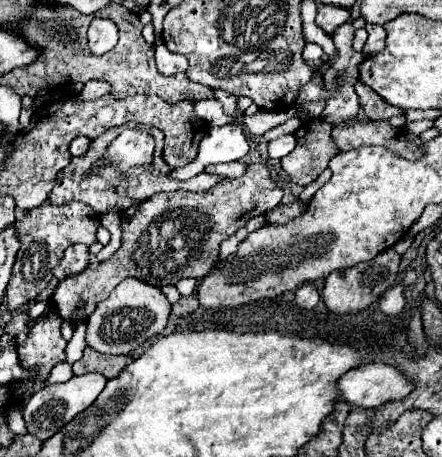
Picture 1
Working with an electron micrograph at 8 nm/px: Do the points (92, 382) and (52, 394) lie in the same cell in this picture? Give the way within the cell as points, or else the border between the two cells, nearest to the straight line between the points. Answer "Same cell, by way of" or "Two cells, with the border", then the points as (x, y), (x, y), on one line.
Same cell, by way of (73, 395)

